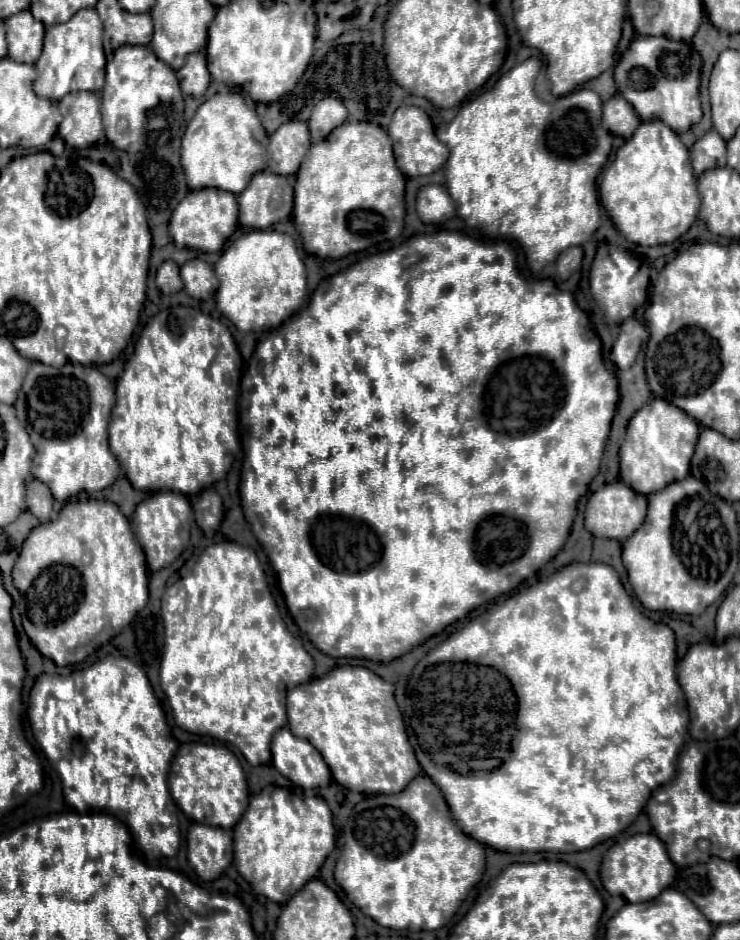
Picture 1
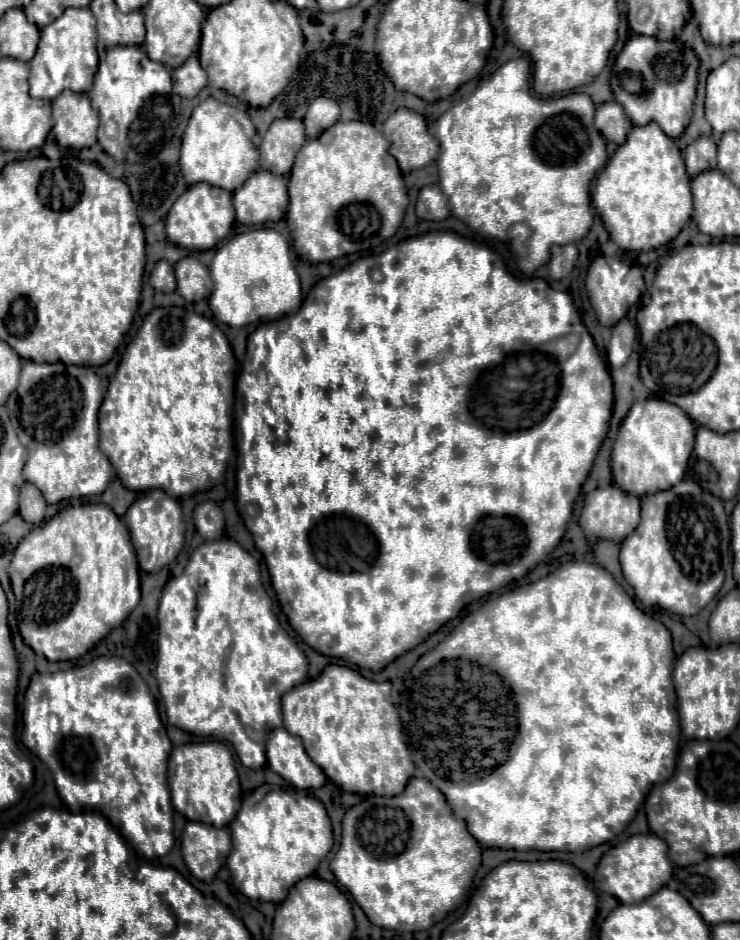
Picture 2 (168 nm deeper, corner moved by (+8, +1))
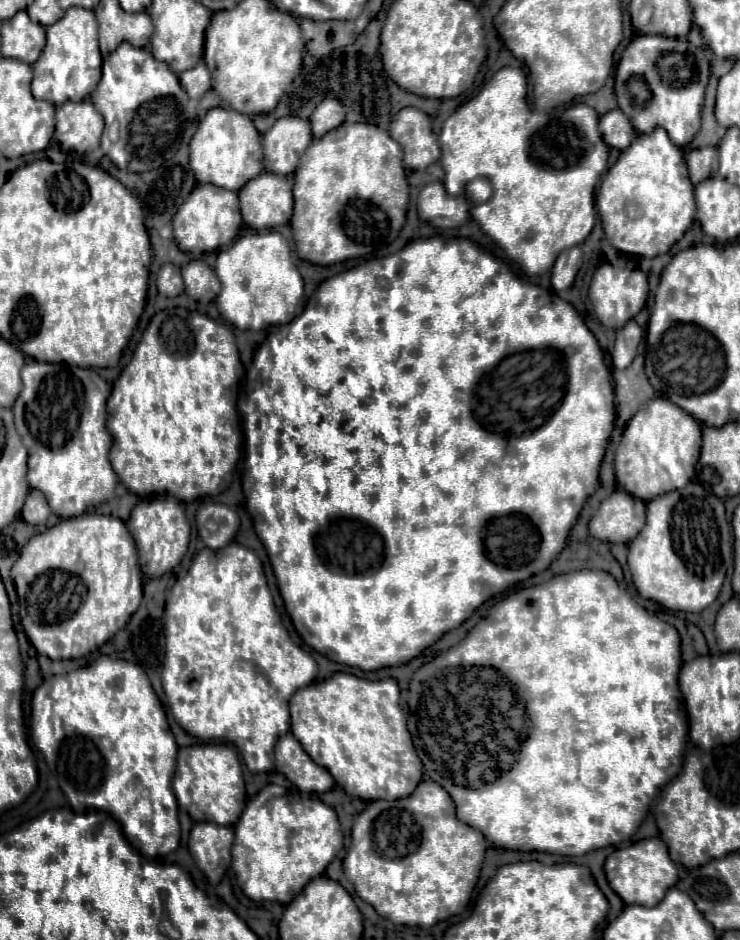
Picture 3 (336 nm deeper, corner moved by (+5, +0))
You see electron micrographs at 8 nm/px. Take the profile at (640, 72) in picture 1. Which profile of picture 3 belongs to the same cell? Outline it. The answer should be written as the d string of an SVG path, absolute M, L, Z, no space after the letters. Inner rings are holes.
M637 36L617 64L615 94L619 108L631 118L635 130L649 134L655 126L661 126L677 146L685 146L699 130L707 82L709 60L701 48L677 38Z

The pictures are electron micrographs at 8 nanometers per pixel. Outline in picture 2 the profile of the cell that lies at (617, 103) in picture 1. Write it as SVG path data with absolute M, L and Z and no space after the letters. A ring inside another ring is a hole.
M616 101L604 103L596 109L594 125L606 141L616 143L616 145L622 145L626 141L628 131L632 129L632 123L628 121L628 117L624 117L622 105Z

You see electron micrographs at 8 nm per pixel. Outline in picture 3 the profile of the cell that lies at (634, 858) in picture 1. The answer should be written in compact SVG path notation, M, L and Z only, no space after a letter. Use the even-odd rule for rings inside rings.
M645 838L629 848L613 852L605 862L609 886L623 898L625 904L657 906L663 894L677 882L677 866L669 858L667 844L661 838Z

